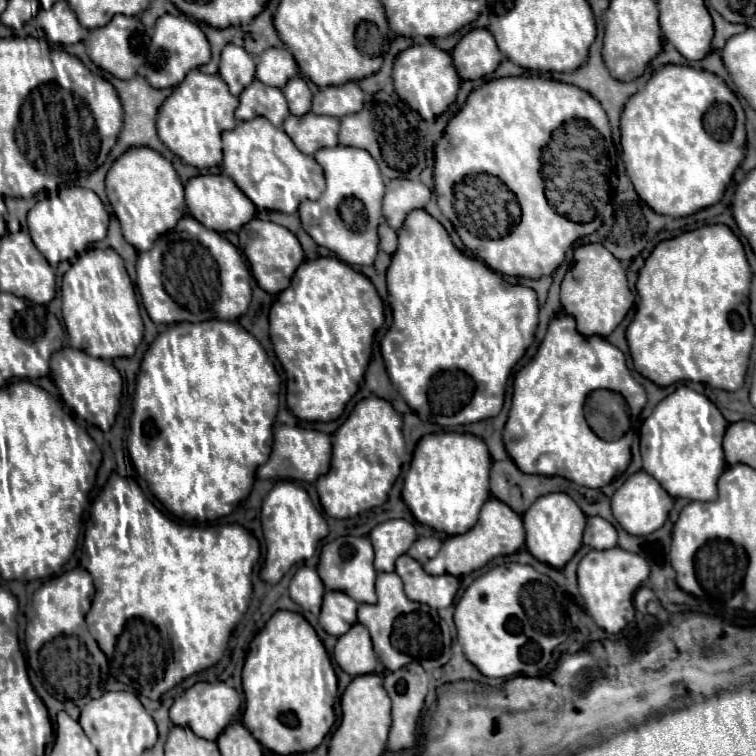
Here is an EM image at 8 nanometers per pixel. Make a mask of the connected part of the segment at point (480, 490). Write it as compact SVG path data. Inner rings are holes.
M452 432L428 434L414 450L410 470L404 476L402 498L420 524L426 524L448 536L466 534L476 524L480 508L490 496L490 464L490 452L478 436Z

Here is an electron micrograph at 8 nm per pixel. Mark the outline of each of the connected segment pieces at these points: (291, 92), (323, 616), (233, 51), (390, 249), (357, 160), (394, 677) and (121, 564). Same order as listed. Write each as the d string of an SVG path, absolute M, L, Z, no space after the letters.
M298 76L292 78L284 88L282 88L288 106L290 106L290 114L294 116L304 116L306 112L310 112L310 104L312 104L312 92L308 88L308 84Z
M326 592L322 612L318 616L320 626L334 638L350 630L350 624L356 624L358 602L350 600L344 592Z
M228 44L222 50L222 60L220 60L220 72L218 74L228 84L230 92L234 96L238 96L254 80L254 72L256 72L256 64L244 48Z
M386 222L380 224L380 250L384 250L386 254L394 254L398 246L398 234L396 230L392 230Z
M348 146L320 148L314 154L314 160L318 160L318 164L324 170L326 188L318 200L312 202L307 199L300 204L298 218L302 222L302 228L310 234L310 238L318 246L328 248L348 264L372 266L378 254L378 224L382 220L382 196L384 196L384 178L380 174L378 164L374 164L374 158L366 150Z
M416 664L416 672L412 668L386 672L384 690L392 700L392 728L388 734L388 748L398 752L414 744L416 718L420 716L428 692L428 674L420 664Z
M116 474L96 498L92 520L94 528L86 530L84 554L80 558L80 566L92 574L96 586L92 608L86 614L88 630L106 654L112 676L132 686L138 694L158 700L176 684L220 662L230 634L252 596L250 576L260 558L258 540L240 524L203 527L170 520L144 498L134 480Z

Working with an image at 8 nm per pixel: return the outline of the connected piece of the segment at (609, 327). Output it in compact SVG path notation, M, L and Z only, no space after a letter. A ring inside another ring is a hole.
M588 244L574 252L574 264L562 280L560 300L566 314L576 320L578 332L582 332L582 336L608 338L634 304L634 294L628 288L622 264L606 248L602 248L602 244Z

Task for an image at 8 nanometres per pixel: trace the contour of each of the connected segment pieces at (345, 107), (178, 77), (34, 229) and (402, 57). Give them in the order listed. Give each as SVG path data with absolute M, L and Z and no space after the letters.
M348 82L342 86L328 86L320 90L314 96L312 112L342 118L342 116L360 112L362 104L364 104L364 92L356 82Z
M164 14L156 20L154 34L150 40L150 52L146 54L146 80L152 88L178 86L186 72L210 62L210 44L196 22L186 16Z
M79 186L60 189L58 193L53 193L52 202L48 194L36 202L36 206L28 212L30 238L52 268L56 268L62 261L74 260L94 243L104 240L108 220L110 216L96 192Z
M416 44L400 52L394 62L392 78L396 94L428 122L448 110L460 88L460 76L456 74L452 56L444 50L438 50L434 44Z

